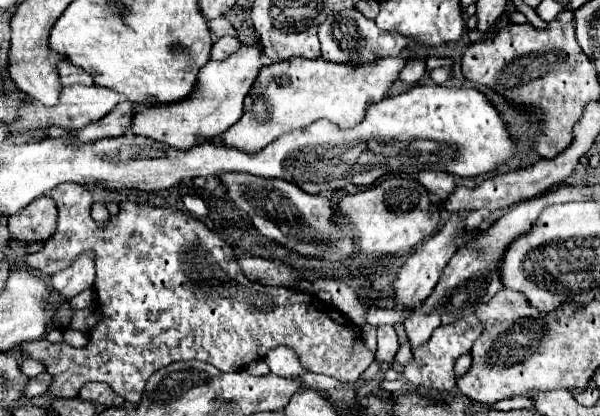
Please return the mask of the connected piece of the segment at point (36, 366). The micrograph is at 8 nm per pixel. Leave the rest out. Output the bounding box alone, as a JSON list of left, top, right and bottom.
[21,358,45,378]

